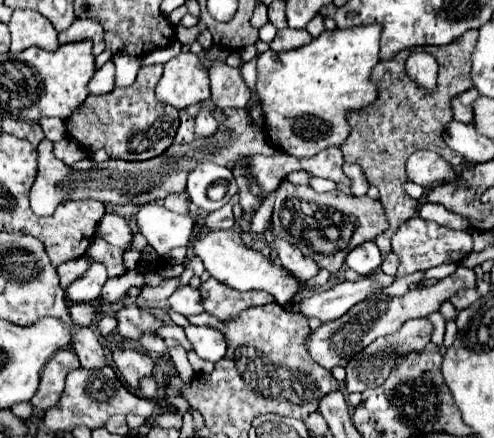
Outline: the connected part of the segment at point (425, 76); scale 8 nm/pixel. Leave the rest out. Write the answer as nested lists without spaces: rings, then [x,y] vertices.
[[[413,52],[407,58],[407,76],[421,88],[421,90],[435,90],[437,86],[437,62],[427,52]]]

